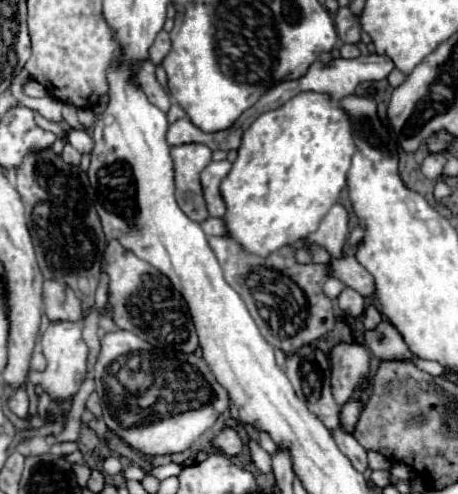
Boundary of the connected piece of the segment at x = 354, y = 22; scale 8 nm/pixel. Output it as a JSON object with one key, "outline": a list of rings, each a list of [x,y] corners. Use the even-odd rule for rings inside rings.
{"outline":[[[349,6],[339,8],[337,16],[335,16],[335,26],[337,26],[337,34],[345,44],[357,44],[361,38],[361,20],[359,16],[351,14]]]}

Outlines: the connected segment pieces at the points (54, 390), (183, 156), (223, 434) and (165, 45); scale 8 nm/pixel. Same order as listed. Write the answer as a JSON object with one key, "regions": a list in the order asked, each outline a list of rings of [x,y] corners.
{"regions":[[[[53,322],[41,336],[43,354],[47,358],[47,368],[43,372],[31,372],[29,380],[39,382],[43,390],[57,402],[73,396],[87,376],[87,344],[81,338],[81,324],[77,322]]],[[[181,144],[171,148],[175,164],[175,198],[179,208],[193,220],[205,222],[209,218],[203,198],[199,174],[211,162],[211,150],[205,144]]],[[[223,428],[221,432],[217,432],[215,438],[213,438],[213,444],[215,444],[217,450],[221,450],[227,456],[239,454],[241,452],[241,446],[243,446],[239,434],[233,428]]],[[[161,30],[153,42],[153,46],[149,48],[149,60],[153,64],[161,64],[161,60],[169,54],[169,48],[171,48],[171,40],[169,40],[169,34],[165,30]]]]}

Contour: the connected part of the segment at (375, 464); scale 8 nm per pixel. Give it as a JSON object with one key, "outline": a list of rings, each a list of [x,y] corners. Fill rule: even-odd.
{"outline":[[[369,450],[369,468],[371,470],[389,470],[389,460],[385,460],[385,456],[381,456],[381,452]]]}

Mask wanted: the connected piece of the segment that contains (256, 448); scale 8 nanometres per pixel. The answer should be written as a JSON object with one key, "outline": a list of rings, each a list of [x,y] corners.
{"outline":[[[249,440],[249,448],[251,448],[253,464],[255,464],[261,472],[271,472],[271,456],[269,456],[255,440]]]}

